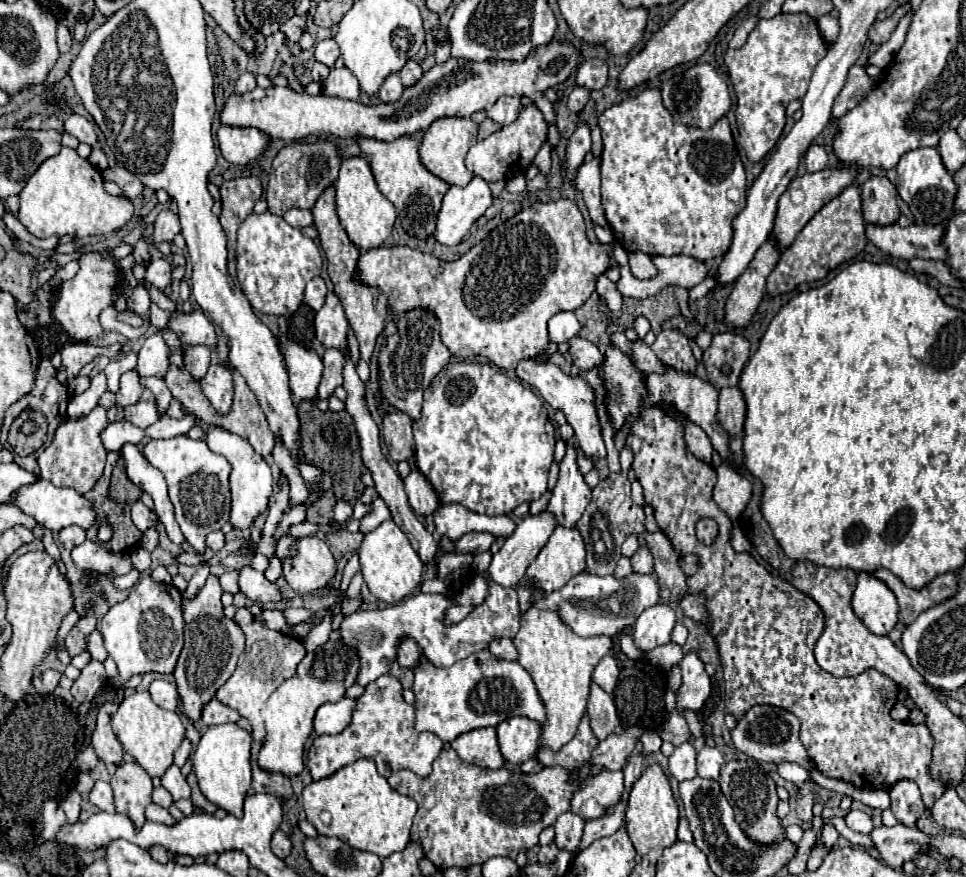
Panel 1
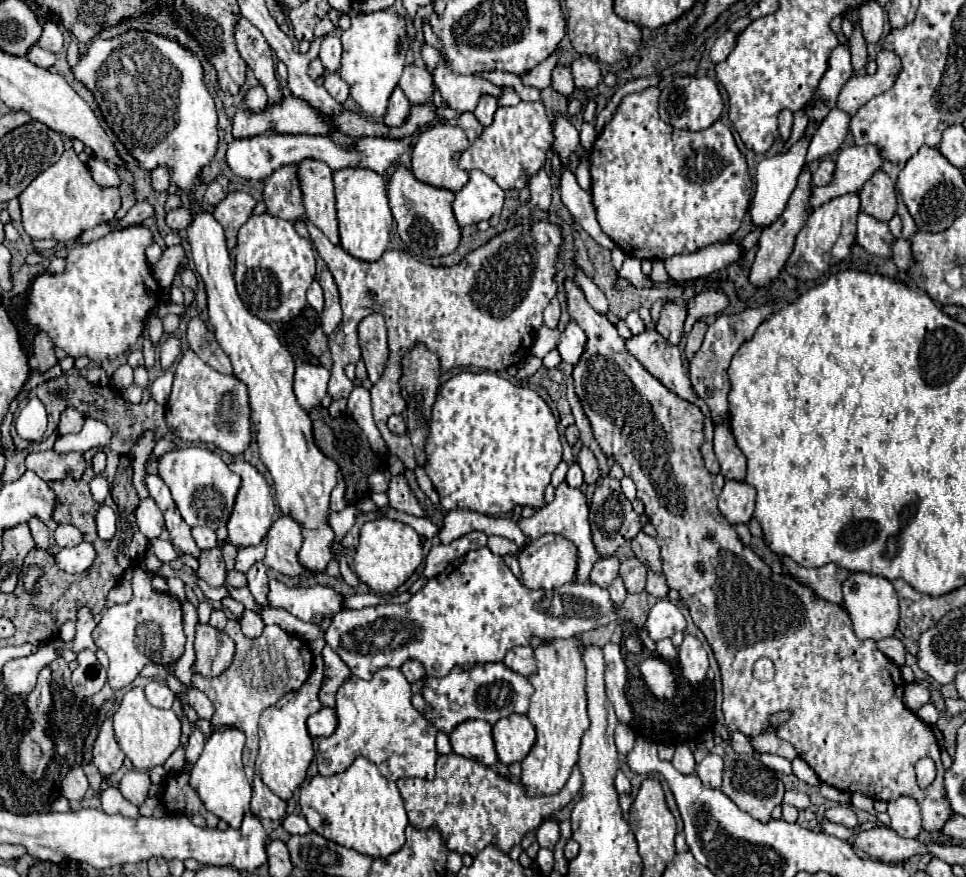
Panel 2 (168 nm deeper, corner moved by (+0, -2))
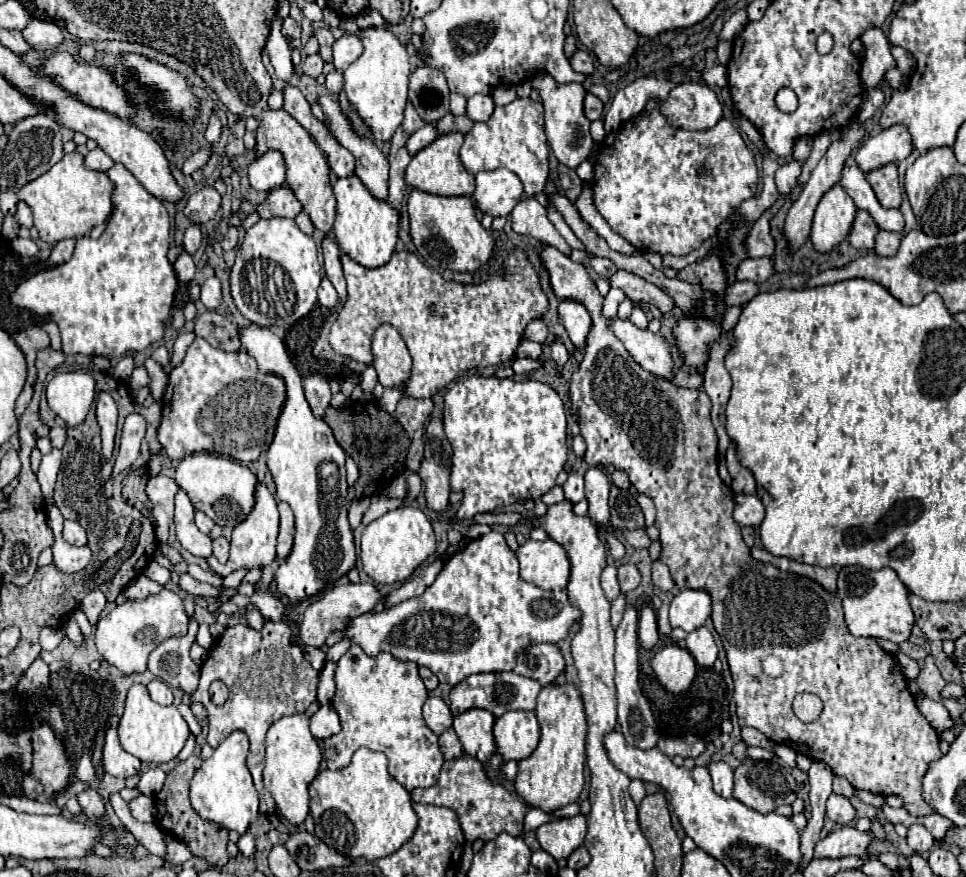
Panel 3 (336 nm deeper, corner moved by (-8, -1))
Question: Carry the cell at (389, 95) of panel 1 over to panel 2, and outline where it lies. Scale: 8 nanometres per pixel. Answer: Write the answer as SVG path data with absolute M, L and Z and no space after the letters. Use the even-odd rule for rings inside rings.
M396 87L392 91L392 97L388 99L388 111L384 115L384 123L390 127L402 125L404 119L408 117L408 113L410 113L410 101L408 101L408 97L404 97L404 91L400 87Z

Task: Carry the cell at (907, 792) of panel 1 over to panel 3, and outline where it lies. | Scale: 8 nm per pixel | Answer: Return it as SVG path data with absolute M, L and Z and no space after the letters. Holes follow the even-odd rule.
M914 824L908 828L908 846L914 850L914 852L928 852L932 846L934 846L934 838L932 834L920 826L920 824Z

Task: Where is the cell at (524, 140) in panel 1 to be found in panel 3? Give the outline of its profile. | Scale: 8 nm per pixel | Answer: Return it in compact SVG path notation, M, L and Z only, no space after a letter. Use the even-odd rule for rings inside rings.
M516 98L506 106L496 106L494 114L486 122L476 122L470 132L464 134L460 160L470 174L508 168L522 180L524 192L528 196L540 194L548 178L548 144L544 134L542 104L530 98Z

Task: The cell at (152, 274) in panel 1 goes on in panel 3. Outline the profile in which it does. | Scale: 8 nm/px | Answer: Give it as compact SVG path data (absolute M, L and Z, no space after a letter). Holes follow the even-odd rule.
M192 224L192 226L186 230L186 236L184 236L184 248L186 248L188 254L194 254L200 244L202 244L200 224Z

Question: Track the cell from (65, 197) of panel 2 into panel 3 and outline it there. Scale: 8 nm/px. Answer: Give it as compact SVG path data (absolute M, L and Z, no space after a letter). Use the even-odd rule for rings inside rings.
M70 152L46 174L24 184L18 190L18 198L22 198L32 208L34 226L40 232L40 240L56 244L64 238L82 238L94 226L104 224L112 214L112 188L114 184L106 174L86 170L84 156Z

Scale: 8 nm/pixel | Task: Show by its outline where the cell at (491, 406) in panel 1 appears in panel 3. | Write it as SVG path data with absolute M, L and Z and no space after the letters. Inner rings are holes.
M468 376L460 382L456 382L444 396L444 432L454 448L454 456L452 456L452 476L450 476L450 484L452 484L452 490L462 490L464 492L464 498L462 498L462 506L458 508L458 512L454 514L456 520L468 520L476 514L482 514L482 512L492 512L494 508L498 506L504 506L504 504L512 504L516 502L518 498L532 498L536 504L542 504L540 502L540 496L544 492L548 492L554 484L556 484L556 476L560 474L560 470L564 468L566 464L566 412L564 412L564 404L558 396L558 392L544 384L544 382L536 382L536 380L528 380L528 382L516 382L516 380L510 380L510 378L496 378L496 376L490 376L490 378L484 378L484 376Z

